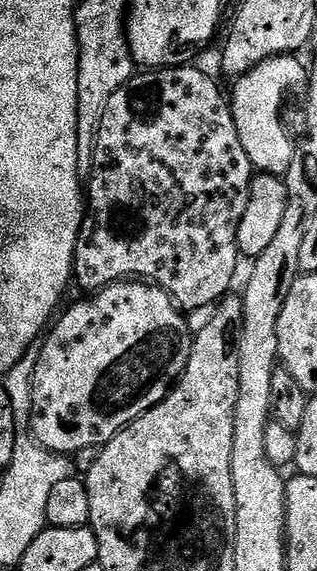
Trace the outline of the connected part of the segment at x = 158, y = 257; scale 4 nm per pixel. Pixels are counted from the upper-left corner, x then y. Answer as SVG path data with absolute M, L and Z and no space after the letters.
M188 64L186 66L168 66L162 70L153 70L150 68L144 69L142 72L136 73L134 78L131 78L124 86L117 88L117 92L113 92L113 96L109 96L109 104L105 104L105 112L99 121L99 131L95 134L95 151L91 157L91 168L89 177L85 182L85 198L89 203L89 218L95 223L84 225L83 230L79 233L77 240L77 248L75 249L75 272L73 275L74 281L79 282L79 286L83 292L94 292L103 289L103 287L113 284L114 282L122 282L124 280L146 280L156 286L160 286L164 292L171 295L175 305L182 308L184 311L203 310L206 306L214 307L220 300L228 297L231 286L231 281L235 278L235 269L241 263L241 255L239 253L239 245L237 244L237 232L241 220L245 216L245 208L249 204L249 188L251 187L251 179L253 177L253 167L249 156L245 156L245 148L241 148L241 136L237 136L237 124L233 120L233 112L231 111L231 104L225 90L222 90L209 75L203 70L198 70L195 64Z

